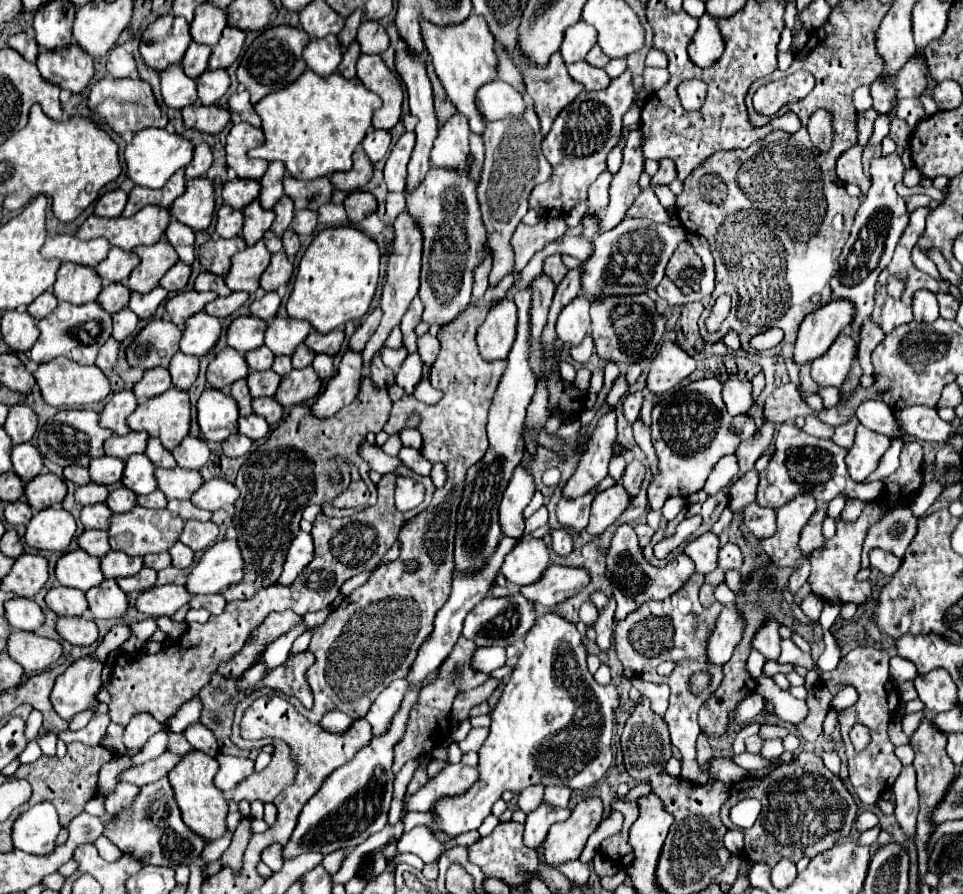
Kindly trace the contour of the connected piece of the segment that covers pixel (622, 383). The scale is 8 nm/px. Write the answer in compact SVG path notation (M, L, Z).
M622 371L621 375L615 381L608 397L607 402L610 408L615 408L628 391L628 383L626 380L626 372Z

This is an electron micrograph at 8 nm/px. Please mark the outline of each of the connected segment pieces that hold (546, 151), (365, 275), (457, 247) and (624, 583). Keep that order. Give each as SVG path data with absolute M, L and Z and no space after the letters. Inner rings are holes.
M625 71L613 79L605 91L581 91L581 95L577 95L577 99L559 113L549 135L543 139L543 155L547 157L553 173L549 181L531 191L531 209L539 211L543 217L561 217L567 213L567 207L575 207L587 197L587 185L591 185L605 171L607 153L619 143L621 121L633 101L633 73ZM601 107L605 113L601 113Z
M355 227L323 229L307 247L287 301L293 319L309 321L317 331L329 333L337 325L359 319L367 313L379 279L381 251L377 243Z
M435 169L427 173L423 185L407 197L407 211L413 215L423 235L423 261L421 261L421 287L419 297L425 305L423 321L451 323L471 303L473 269L487 255L487 237L481 221L475 189L467 173L449 169Z
M619 525L619 529L613 535L611 547L607 551L607 579L611 583L611 593L613 599L617 601L617 611L615 611L615 619L621 621L625 619L627 613L635 611L639 605L643 605L645 601L651 599L667 599L669 595L673 595L687 579L689 575L695 573L695 565L693 561L683 553L679 555L679 563L667 563L667 567L653 567L651 563L645 561L643 557L643 549L639 547L637 535L633 531L631 525Z

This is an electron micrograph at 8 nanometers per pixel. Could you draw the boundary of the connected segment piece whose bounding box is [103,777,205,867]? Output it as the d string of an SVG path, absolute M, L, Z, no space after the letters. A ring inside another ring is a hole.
M161 777L159 781L141 787L137 799L133 801L133 807L119 811L119 815L113 815L105 821L103 837L107 837L133 859L161 867L191 865L197 861L205 847L205 841L199 835L191 833L189 827L183 823L181 811L173 799L173 791L167 777Z

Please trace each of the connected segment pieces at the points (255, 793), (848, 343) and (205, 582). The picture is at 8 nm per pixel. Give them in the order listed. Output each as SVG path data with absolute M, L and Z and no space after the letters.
M234 720L232 725L231 740L243 750L256 748L256 745L275 745L273 761L261 771L249 775L241 785L237 785L233 791L229 791L227 799L233 803L239 803L243 799L247 801L273 801L291 781L297 773L297 765L293 763L293 755L289 755L291 747L281 739L261 739L257 741L244 740L240 737L239 720Z
M841 333L829 351L811 363L811 377L819 387L841 387L849 367L853 367L853 355L857 355L857 343L847 333Z
M221 539L213 547L209 547L203 553L203 557L199 559L199 563L193 567L191 575L187 577L187 589L193 595L197 595L197 593L223 593L227 587L239 583L239 579L243 577L243 567L245 567L245 561L241 559L237 539Z

